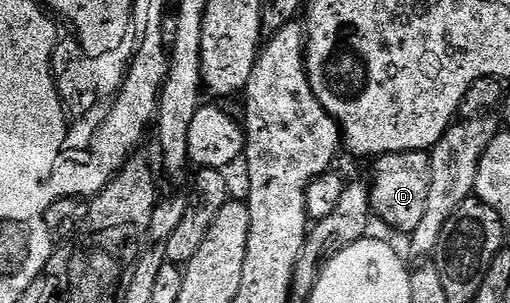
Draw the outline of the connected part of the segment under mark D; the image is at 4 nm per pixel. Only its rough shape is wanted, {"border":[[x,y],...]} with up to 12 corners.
{"border":[[427,151],[375,157],[375,219],[418,230],[430,194]]}

